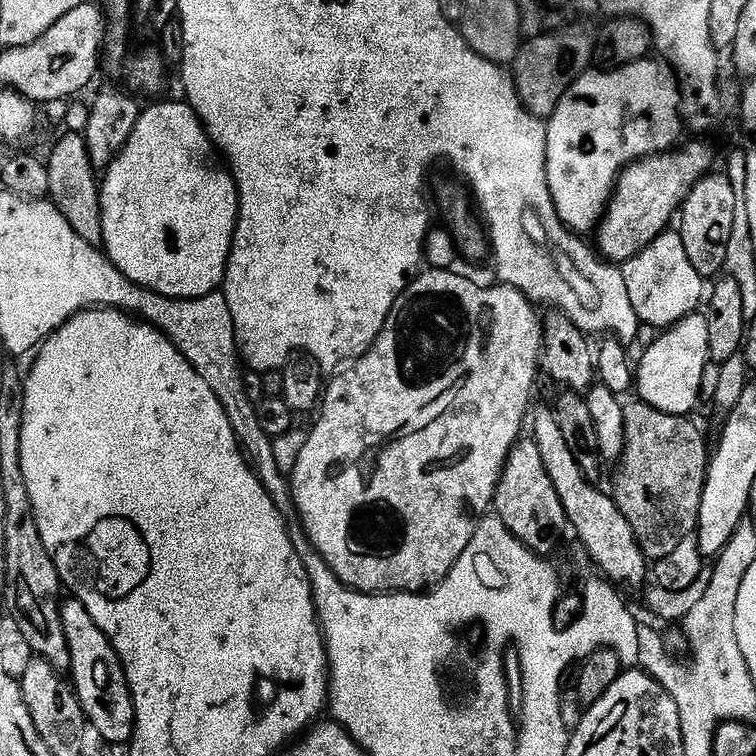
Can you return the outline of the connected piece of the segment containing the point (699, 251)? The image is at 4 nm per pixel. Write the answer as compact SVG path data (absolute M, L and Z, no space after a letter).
M705 177L702 182L704 193L689 193L686 201L681 205L680 211L680 219L682 218L680 231L688 261L704 280L717 277L725 269L730 244L730 230L732 229L734 193L727 177L714 177Z

